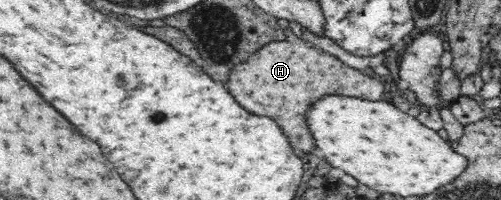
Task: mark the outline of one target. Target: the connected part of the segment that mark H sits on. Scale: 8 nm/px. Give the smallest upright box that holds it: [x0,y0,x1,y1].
[225,38,387,153]

